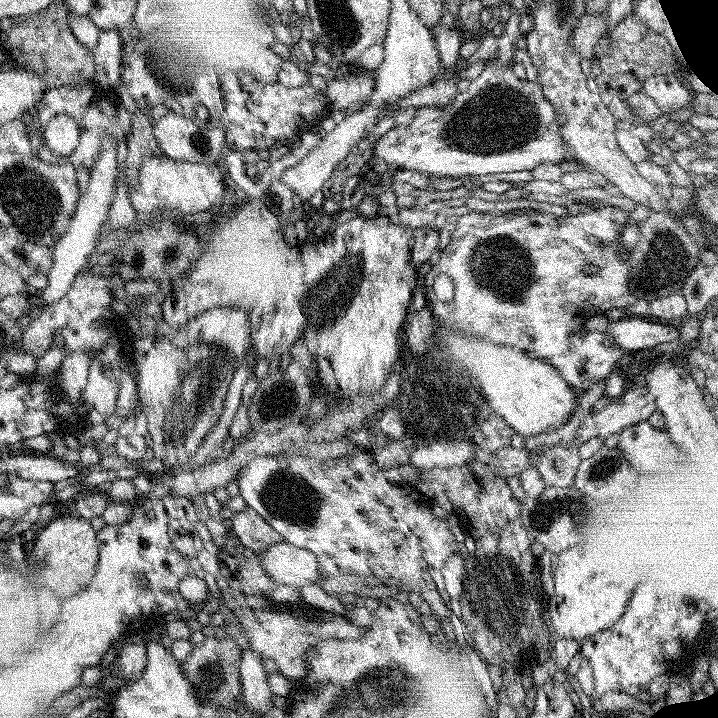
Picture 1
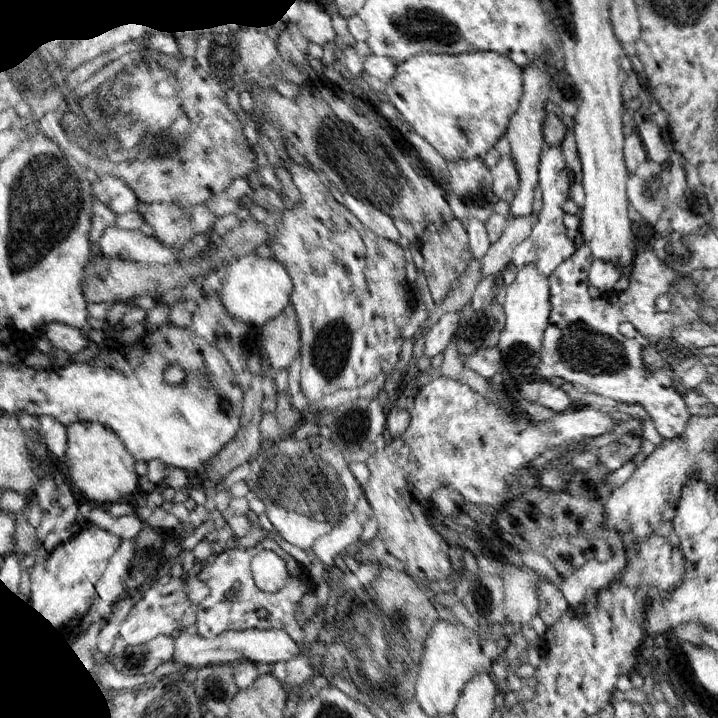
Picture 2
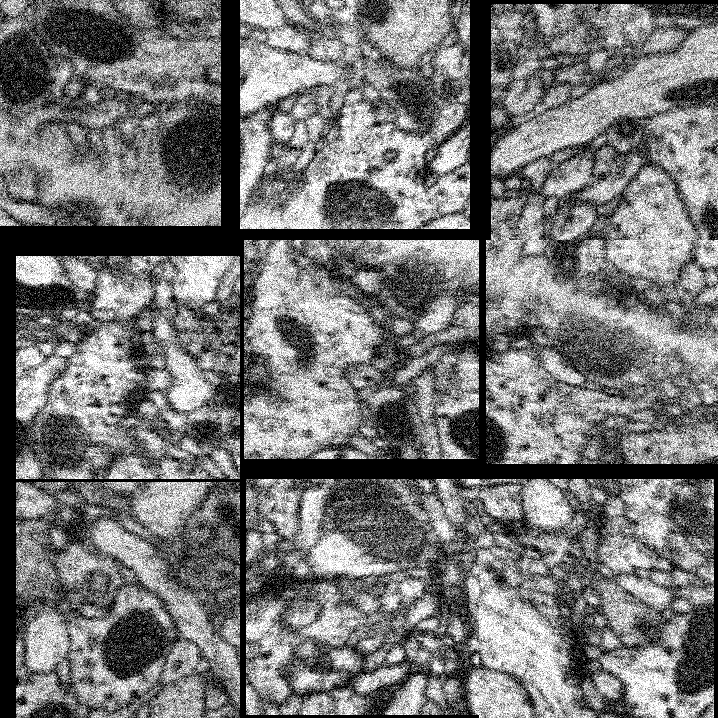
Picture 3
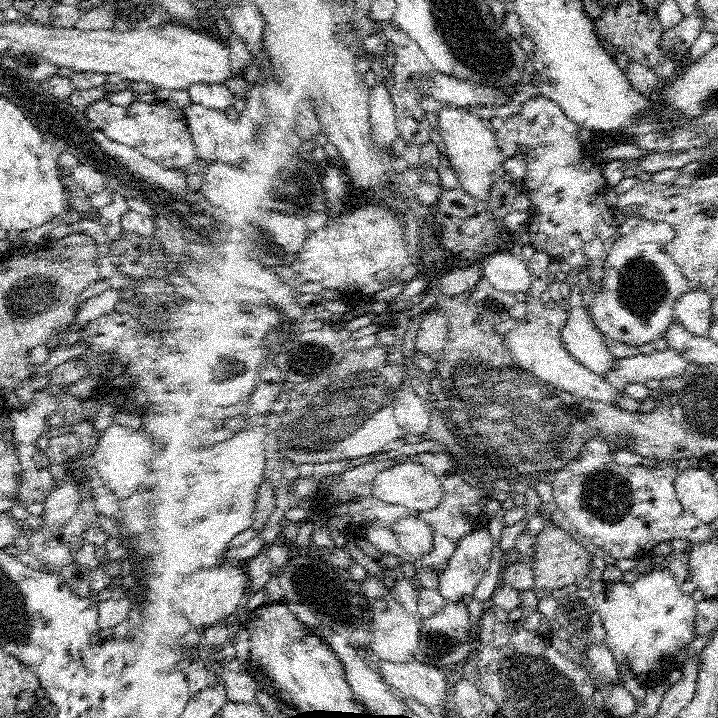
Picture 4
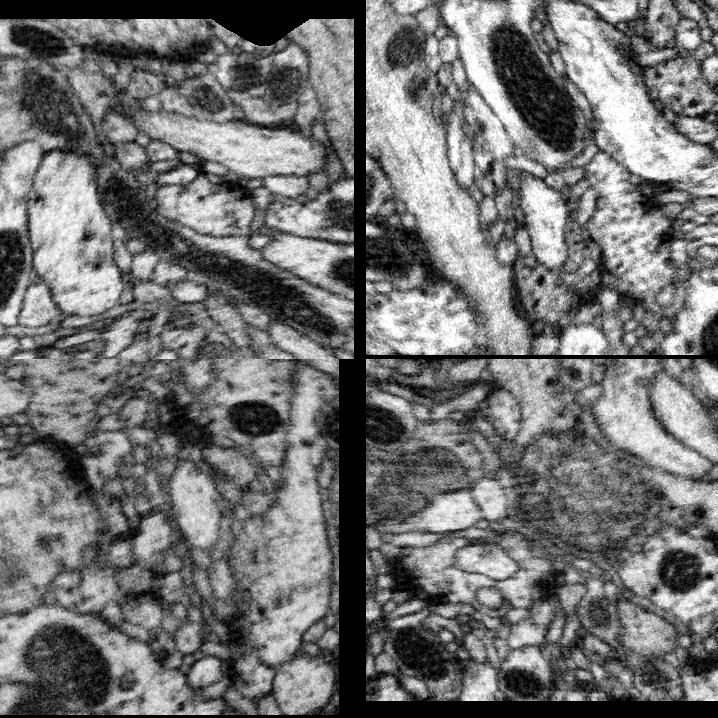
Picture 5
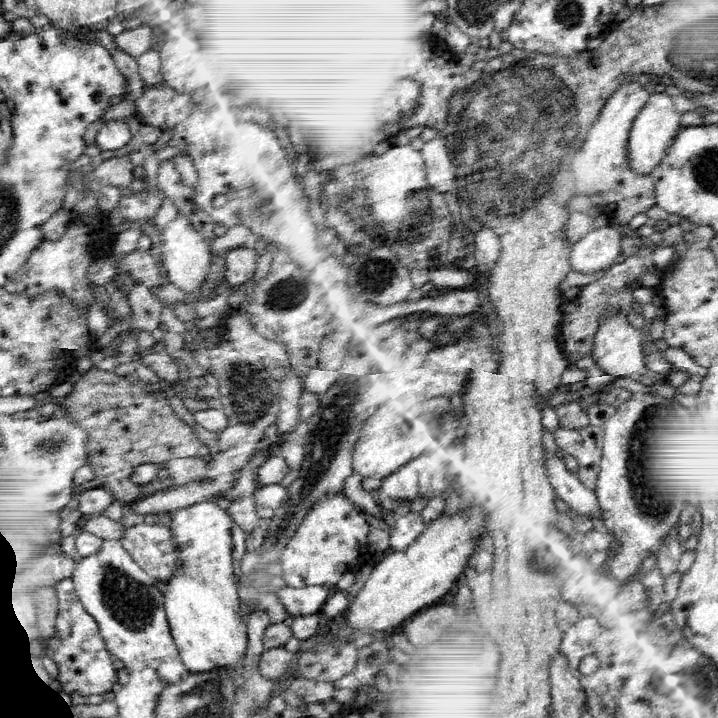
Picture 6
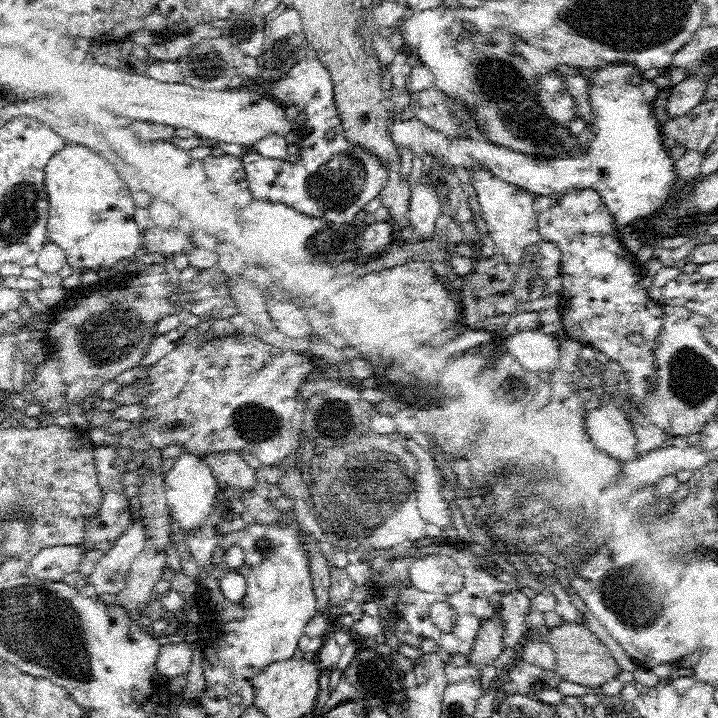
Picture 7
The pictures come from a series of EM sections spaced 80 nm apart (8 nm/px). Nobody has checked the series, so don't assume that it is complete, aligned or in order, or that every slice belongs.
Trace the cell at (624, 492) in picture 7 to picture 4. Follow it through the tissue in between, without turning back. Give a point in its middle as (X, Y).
(632, 370)

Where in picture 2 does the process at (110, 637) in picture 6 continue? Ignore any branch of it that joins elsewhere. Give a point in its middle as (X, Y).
(443, 18)

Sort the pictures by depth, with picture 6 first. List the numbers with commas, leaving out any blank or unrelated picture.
6, 5, 4, 7, 2, 3, 1

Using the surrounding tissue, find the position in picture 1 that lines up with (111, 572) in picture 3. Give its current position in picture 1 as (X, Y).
(79, 146)

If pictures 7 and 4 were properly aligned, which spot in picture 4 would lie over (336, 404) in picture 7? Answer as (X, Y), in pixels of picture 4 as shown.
(309, 344)

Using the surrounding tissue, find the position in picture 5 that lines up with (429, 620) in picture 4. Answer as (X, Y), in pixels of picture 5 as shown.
(504, 666)

